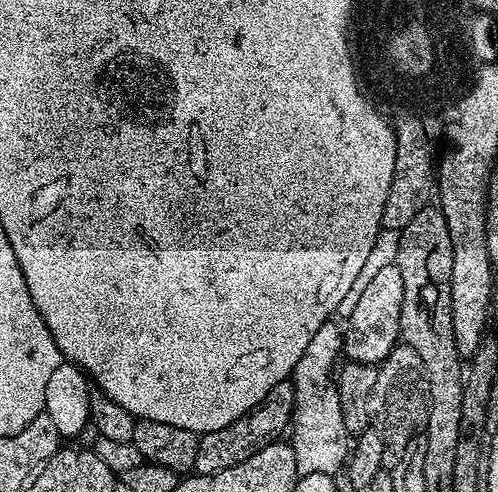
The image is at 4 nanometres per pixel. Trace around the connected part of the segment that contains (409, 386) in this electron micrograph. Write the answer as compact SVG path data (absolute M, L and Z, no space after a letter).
M404 343L394 346L394 350L377 366L376 384L372 386L372 395L366 397L366 405L370 408L370 416L376 428L382 432L384 439L384 459L382 460L383 469L394 469L404 456L404 451L412 439L423 436L426 424L428 423L428 407L430 406L430 392L428 383L424 375L424 363L420 363L420 355L412 351Z

